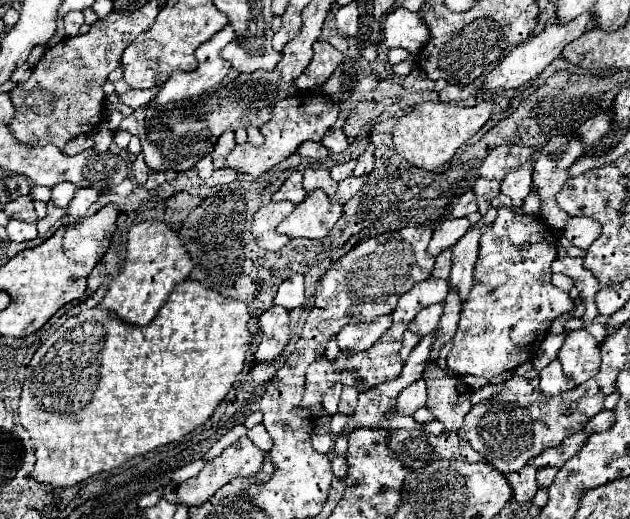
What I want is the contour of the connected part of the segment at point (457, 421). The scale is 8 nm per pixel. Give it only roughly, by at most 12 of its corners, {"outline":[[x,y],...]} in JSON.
{"outline":[[431,360],[423,372],[427,408],[459,430],[471,410],[469,386]]}

